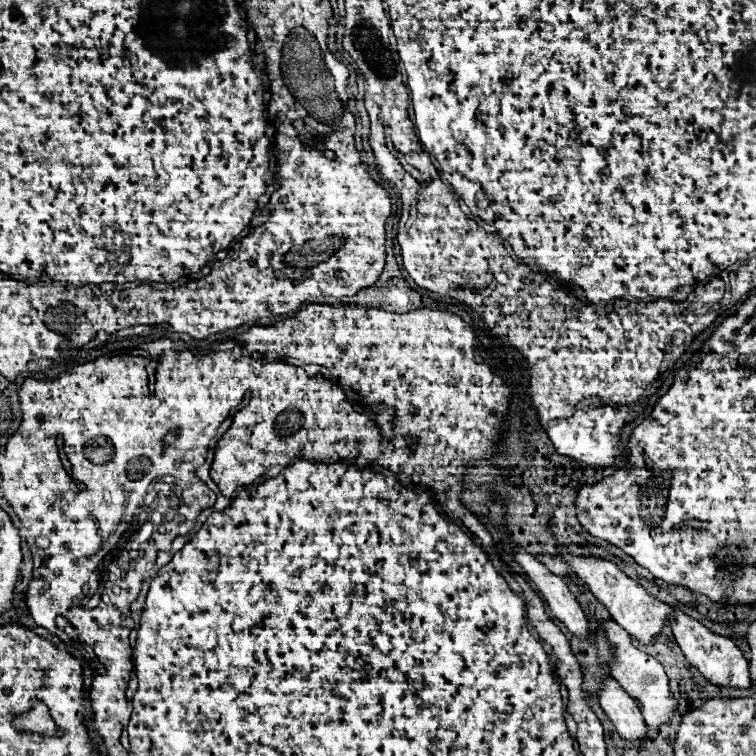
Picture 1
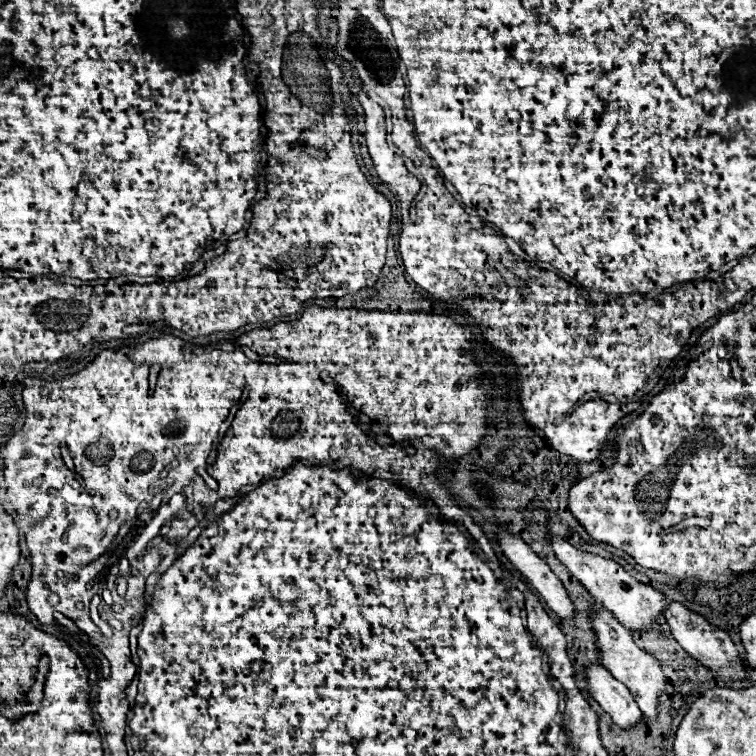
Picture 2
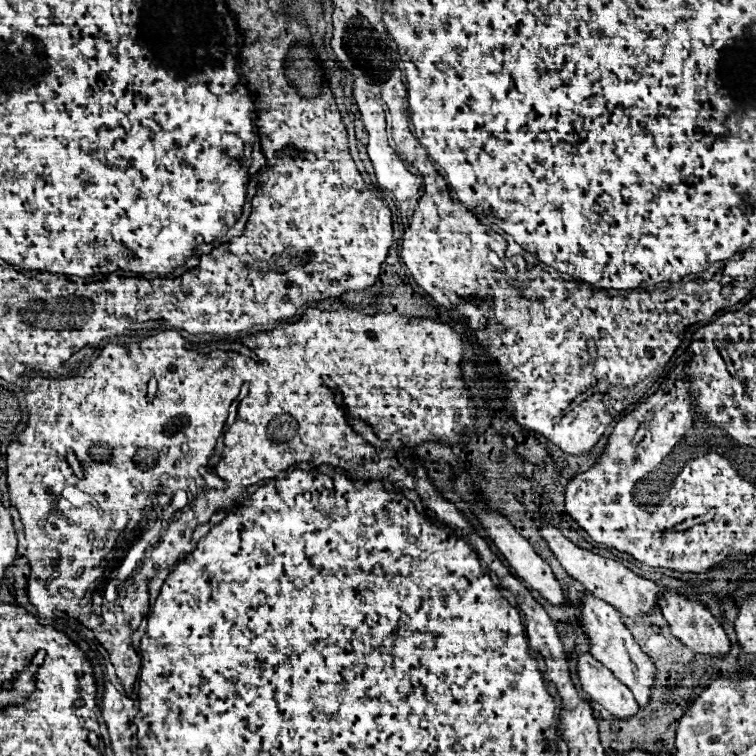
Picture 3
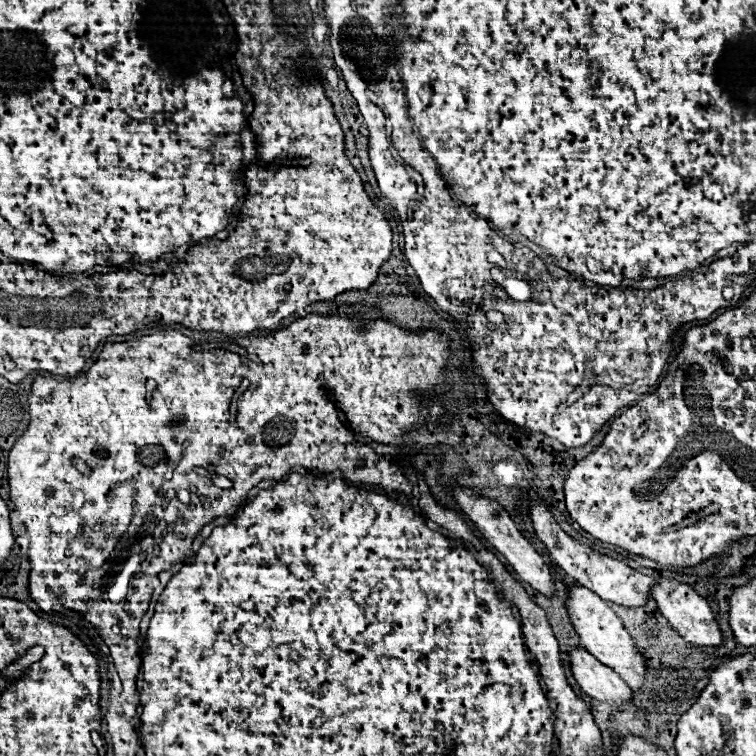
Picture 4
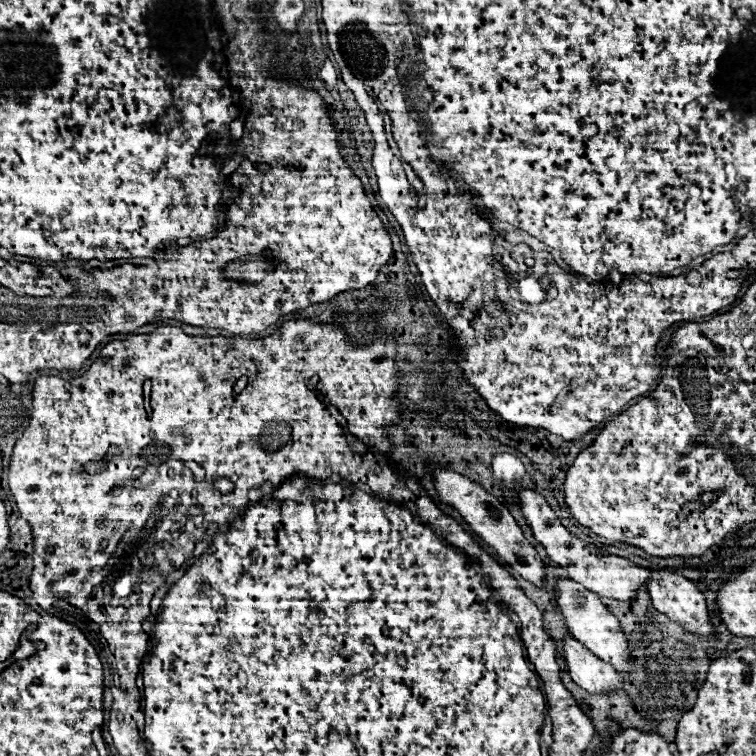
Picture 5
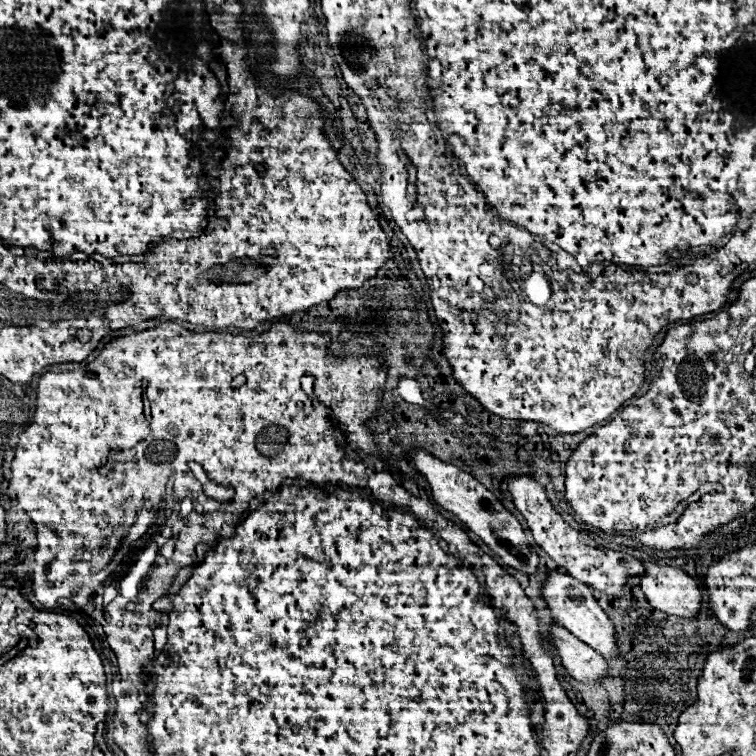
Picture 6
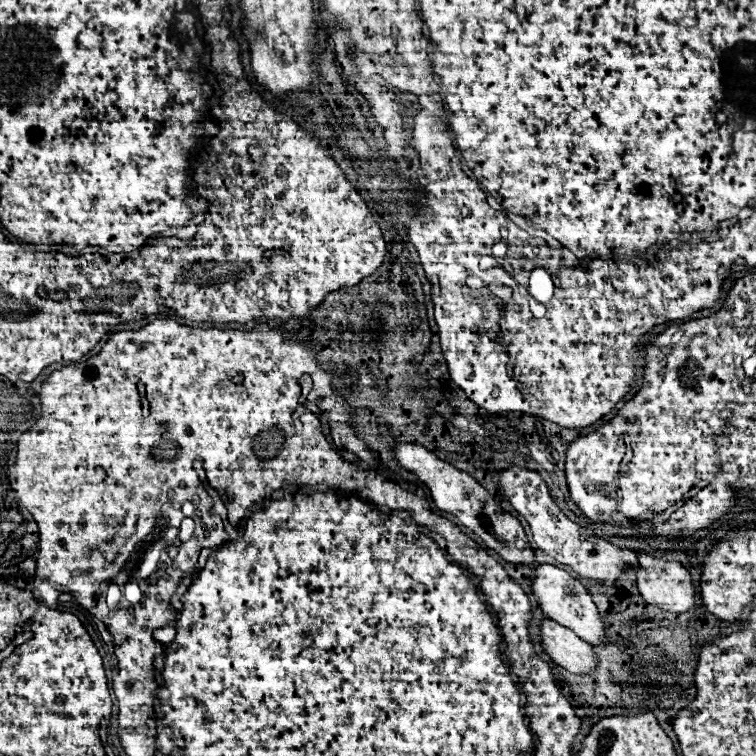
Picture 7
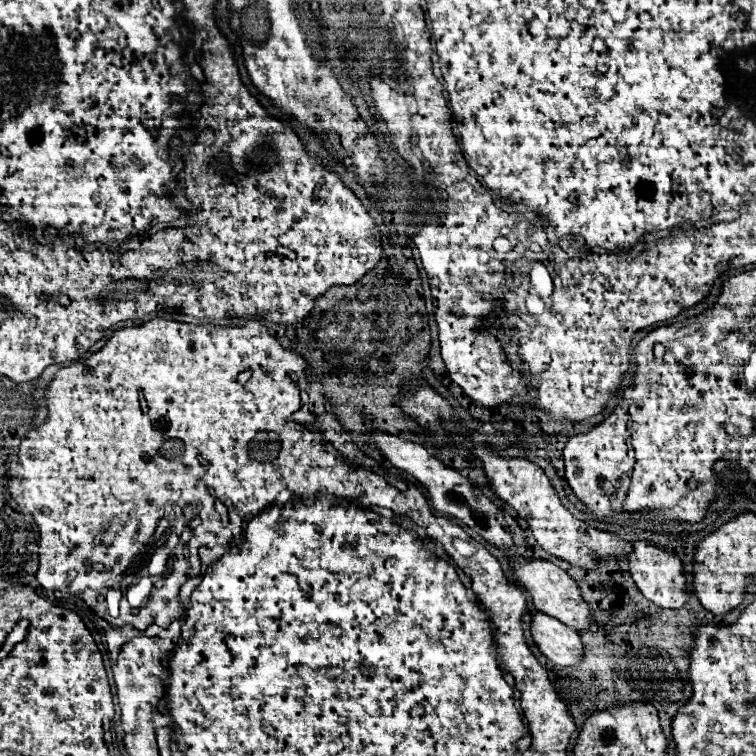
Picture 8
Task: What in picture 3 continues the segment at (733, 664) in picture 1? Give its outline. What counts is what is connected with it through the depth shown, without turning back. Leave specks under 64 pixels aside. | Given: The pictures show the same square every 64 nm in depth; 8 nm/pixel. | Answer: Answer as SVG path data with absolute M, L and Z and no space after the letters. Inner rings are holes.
M662 592L662 598L658 598L658 604L660 604L660 610L662 610L664 618L670 624L672 634L682 644L686 644L692 652L712 654L712 656L728 654L730 640L728 640L724 628L718 624L718 620L710 614L710 610L704 604L700 604L692 596L684 596L684 594L676 594L676 592Z

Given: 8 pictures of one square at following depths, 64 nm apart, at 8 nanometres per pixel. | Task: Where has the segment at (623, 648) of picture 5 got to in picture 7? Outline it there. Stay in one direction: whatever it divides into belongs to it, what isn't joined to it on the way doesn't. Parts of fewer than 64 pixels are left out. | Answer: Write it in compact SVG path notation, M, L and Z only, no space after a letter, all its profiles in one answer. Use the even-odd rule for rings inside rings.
M552 564L534 566L534 574L536 576L530 578L530 586L532 586L532 594L536 596L536 602L542 608L542 612L548 618L556 620L558 624L574 630L582 640L586 640L590 644L602 644L604 624L602 624L596 604L592 602L590 594L586 592L584 584L580 584L576 578L572 578L566 570L560 570L558 566L552 566Z

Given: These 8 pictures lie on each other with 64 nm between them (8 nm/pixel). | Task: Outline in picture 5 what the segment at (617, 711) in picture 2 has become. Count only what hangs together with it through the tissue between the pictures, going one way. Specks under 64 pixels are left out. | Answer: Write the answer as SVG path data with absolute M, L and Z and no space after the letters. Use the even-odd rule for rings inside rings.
M566 636L562 644L568 672L578 686L588 692L610 692L622 686L622 676L608 666L608 662L600 662L584 644L570 636Z

